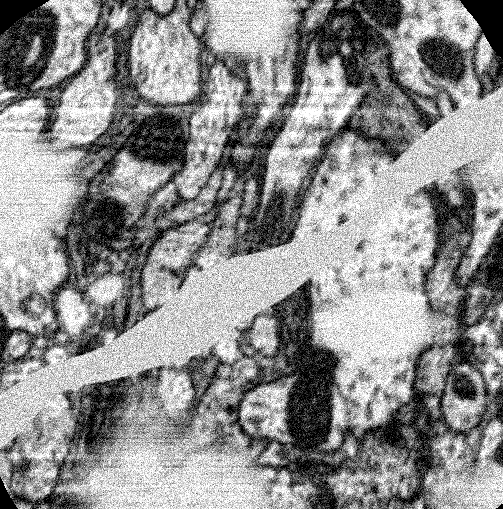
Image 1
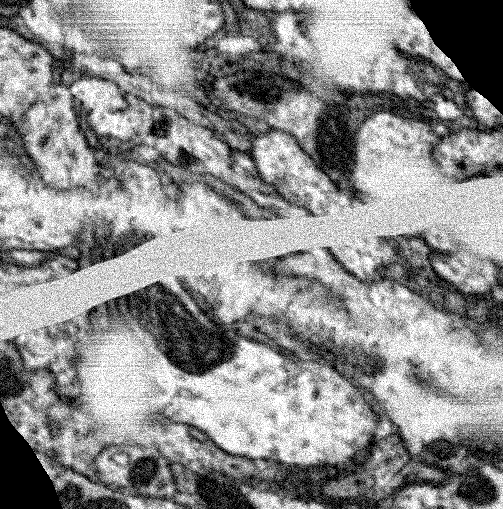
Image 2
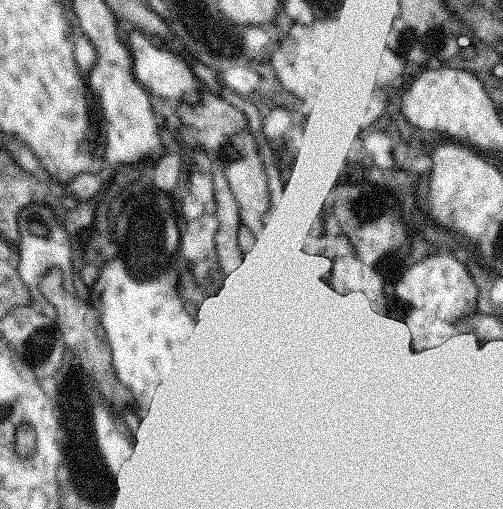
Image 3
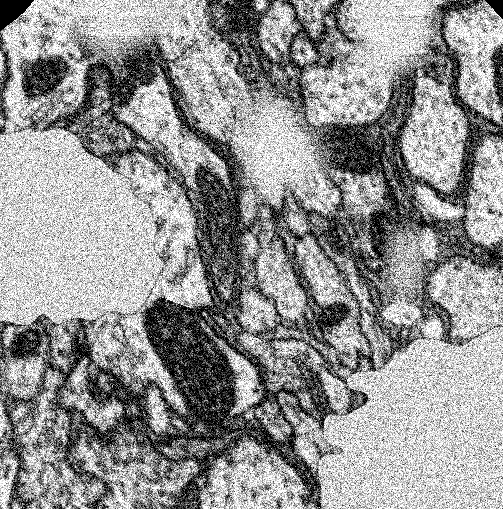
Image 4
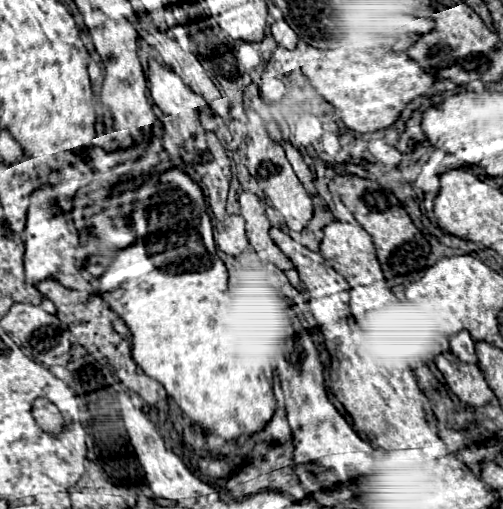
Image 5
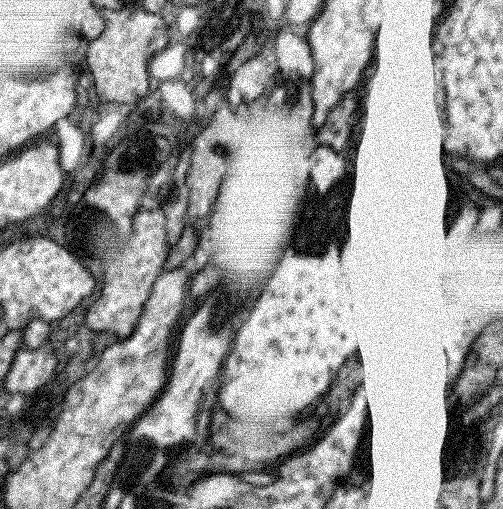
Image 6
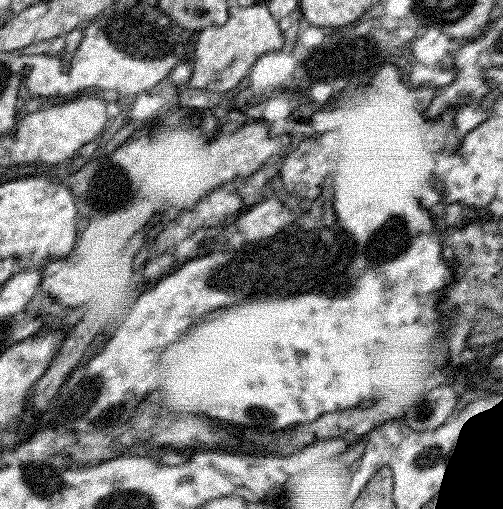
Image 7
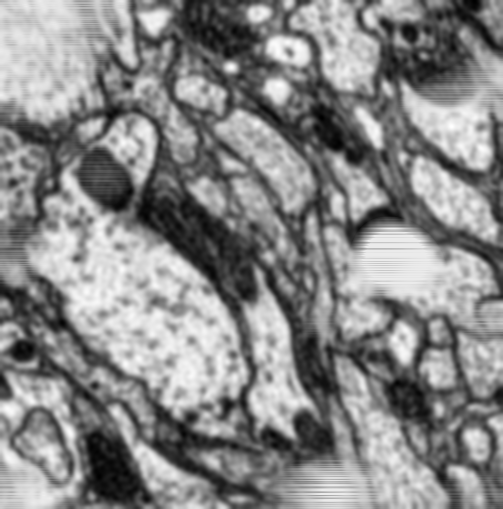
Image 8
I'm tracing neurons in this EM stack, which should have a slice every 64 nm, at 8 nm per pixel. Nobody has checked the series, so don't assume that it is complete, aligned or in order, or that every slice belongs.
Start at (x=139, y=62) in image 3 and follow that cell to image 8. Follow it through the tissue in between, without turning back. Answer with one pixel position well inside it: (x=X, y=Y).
(x=195, y=91)

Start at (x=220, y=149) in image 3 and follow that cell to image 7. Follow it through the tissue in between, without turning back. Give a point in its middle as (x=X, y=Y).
(x=217, y=162)

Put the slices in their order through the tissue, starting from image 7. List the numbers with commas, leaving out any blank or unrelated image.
7, 8, 1, 6, 4, 2, 5, 3

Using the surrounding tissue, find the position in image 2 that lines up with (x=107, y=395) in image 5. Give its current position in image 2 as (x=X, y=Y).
(x=228, y=497)

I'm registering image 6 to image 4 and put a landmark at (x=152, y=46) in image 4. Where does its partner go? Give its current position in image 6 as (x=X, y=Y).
(x=112, y=465)

